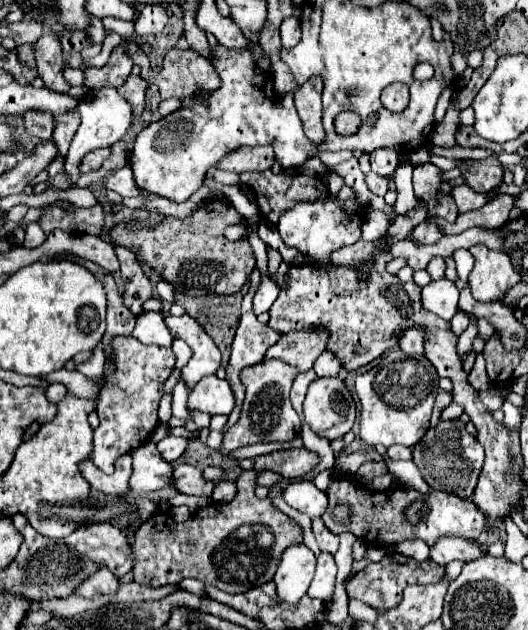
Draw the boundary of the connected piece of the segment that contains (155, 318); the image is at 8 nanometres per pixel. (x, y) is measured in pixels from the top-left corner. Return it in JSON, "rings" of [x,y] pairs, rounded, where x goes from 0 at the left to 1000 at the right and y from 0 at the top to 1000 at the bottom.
{"rings":[[[290,494],[259,503],[259,519],[256,519],[252,532],[275,548],[324,551],[324,541],[328,541],[328,532],[316,522],[309,503],[301,497],[290,497]]]}

